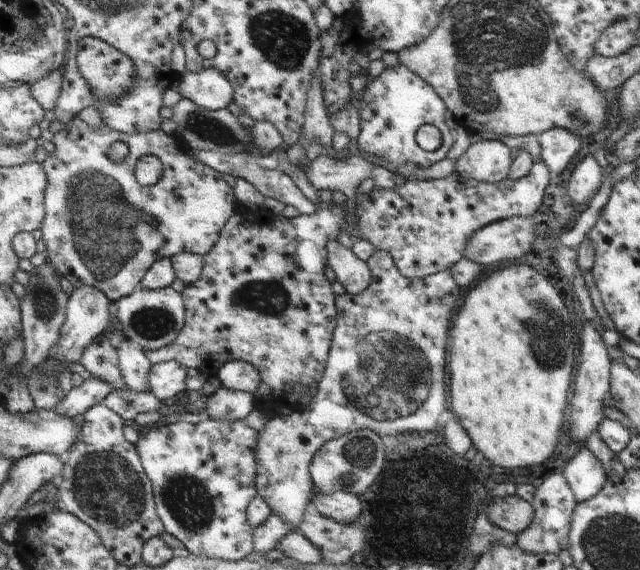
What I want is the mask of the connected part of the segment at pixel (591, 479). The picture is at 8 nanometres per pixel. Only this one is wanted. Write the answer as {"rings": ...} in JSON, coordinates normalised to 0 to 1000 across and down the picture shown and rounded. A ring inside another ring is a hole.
{"rings":[[[906,775],[903,793],[888,807],[878,832],[900,874],[900,884],[925,874],[947,842],[947,828],[938,807],[916,786],[916,775]]]}

